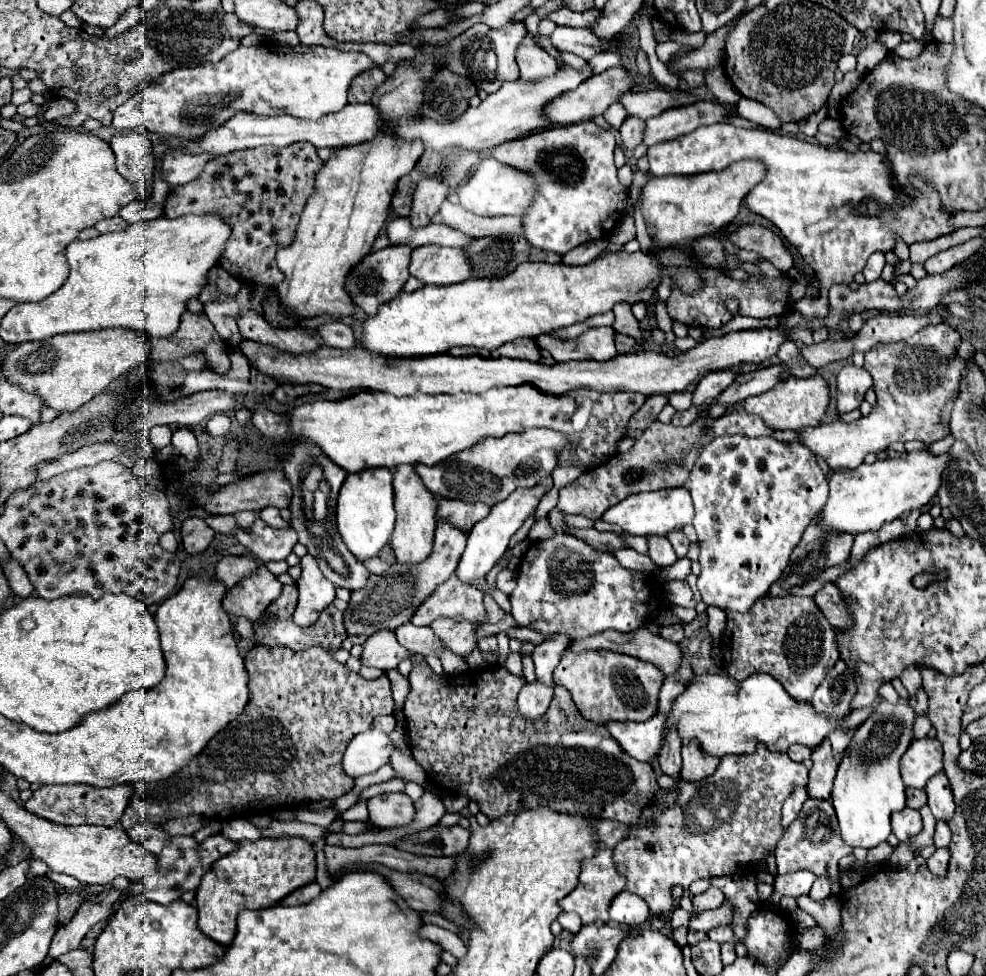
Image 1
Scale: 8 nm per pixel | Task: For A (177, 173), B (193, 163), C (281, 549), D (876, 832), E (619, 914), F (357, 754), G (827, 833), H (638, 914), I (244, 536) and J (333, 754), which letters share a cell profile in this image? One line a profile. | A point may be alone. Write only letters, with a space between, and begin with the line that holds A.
A B
C I
D
E H
F
G
J

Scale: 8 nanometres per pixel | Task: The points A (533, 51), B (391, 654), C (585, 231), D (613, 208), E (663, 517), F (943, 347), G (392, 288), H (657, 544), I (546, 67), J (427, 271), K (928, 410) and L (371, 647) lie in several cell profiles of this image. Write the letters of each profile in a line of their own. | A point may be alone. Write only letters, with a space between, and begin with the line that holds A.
A I
B L
C D
E
F K
G
H
J

